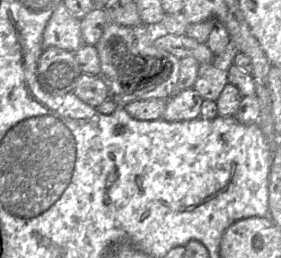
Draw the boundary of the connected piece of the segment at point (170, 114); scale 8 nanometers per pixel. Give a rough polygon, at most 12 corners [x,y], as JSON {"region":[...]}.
{"region":[[187,88],[167,100],[162,120],[200,117],[204,99]]}

